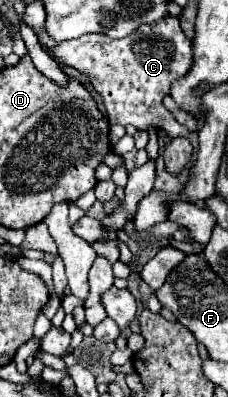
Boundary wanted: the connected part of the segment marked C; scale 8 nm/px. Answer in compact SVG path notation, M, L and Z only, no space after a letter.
M170 16L166 22L146 28L140 26L140 30L122 40L112 40L106 34L86 34L76 40L64 40L50 50L64 66L72 66L90 78L94 90L104 98L106 114L112 124L132 124L138 130L156 126L168 136L188 134L188 130L178 124L172 112L162 104L164 96L170 94L172 82L184 78L194 64L192 42L180 30L178 18Z

